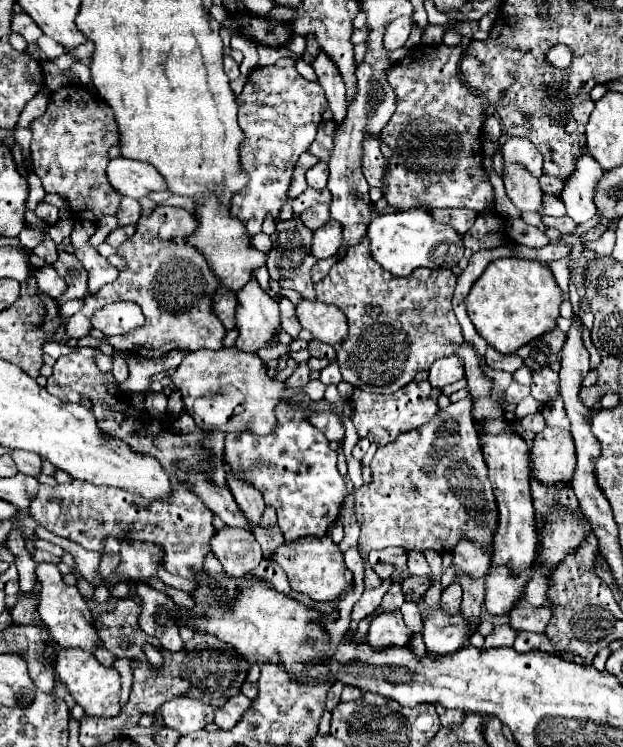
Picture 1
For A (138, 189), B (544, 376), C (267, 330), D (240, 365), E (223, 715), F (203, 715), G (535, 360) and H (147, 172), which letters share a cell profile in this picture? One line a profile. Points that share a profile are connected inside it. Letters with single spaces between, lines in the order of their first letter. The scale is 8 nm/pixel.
A H
B
C
D
E
F
G

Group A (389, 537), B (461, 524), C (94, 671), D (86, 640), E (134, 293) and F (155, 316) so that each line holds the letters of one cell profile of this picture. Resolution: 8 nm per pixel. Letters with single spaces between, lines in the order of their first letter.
A B
C
D
E F

